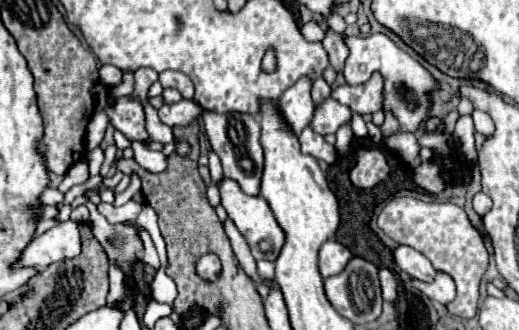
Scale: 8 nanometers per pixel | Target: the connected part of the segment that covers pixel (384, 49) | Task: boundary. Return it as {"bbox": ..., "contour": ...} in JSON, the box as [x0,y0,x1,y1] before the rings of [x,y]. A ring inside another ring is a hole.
{"bbox":[344,33,438,133],"contour":[[[376,33],[376,35],[354,35],[344,37],[344,43],[348,45],[348,61],[344,67],[344,77],[348,85],[366,83],[372,73],[380,73],[384,77],[384,111],[392,111],[392,115],[400,123],[402,133],[416,133],[424,121],[430,117],[432,107],[432,93],[438,91],[438,81],[432,77],[432,73],[422,67],[414,57],[410,57],[406,51],[402,51],[388,35]]]}

